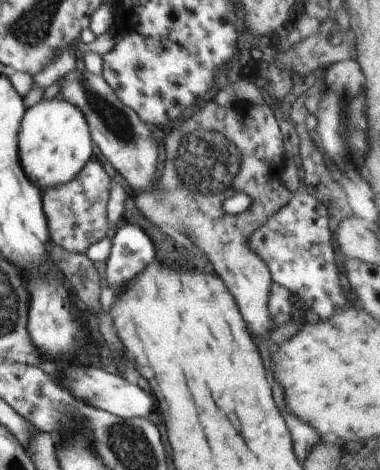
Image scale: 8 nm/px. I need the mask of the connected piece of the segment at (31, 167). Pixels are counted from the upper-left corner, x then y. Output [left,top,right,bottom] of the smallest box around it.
[18,96,97,191]

